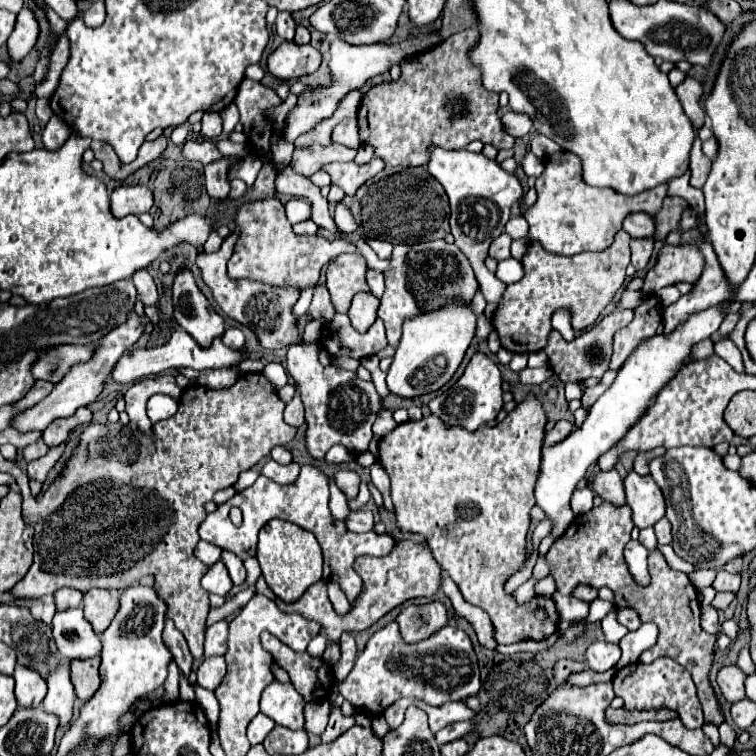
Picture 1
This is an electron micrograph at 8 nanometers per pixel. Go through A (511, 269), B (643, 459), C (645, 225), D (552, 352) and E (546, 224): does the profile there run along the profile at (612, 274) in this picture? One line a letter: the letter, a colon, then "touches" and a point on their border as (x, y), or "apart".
A: touches (523, 274)
B: apart
C: touches (627, 233)
D: touches (587, 328)
E: touches (568, 255)

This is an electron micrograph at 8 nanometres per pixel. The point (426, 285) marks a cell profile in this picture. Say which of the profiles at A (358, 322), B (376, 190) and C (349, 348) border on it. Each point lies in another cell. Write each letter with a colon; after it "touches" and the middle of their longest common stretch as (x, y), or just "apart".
A: touches (377, 308)
B: touches (422, 242)
C: touches (384, 329)

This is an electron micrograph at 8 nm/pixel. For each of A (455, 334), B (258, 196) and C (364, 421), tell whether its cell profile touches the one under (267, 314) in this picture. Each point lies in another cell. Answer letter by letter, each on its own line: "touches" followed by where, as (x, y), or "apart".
A: apart
B: touches (252, 279)
C: touches (294, 343)

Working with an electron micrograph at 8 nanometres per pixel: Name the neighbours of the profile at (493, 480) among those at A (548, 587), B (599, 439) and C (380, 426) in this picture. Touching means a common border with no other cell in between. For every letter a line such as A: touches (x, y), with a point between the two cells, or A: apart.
A: touches (542, 596)
B: touches (538, 474)
C: touches (389, 432)

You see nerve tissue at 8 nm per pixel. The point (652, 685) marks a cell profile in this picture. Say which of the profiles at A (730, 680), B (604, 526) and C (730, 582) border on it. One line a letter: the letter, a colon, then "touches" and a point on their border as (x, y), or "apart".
A: apart
B: touches (689, 675)
C: apart

